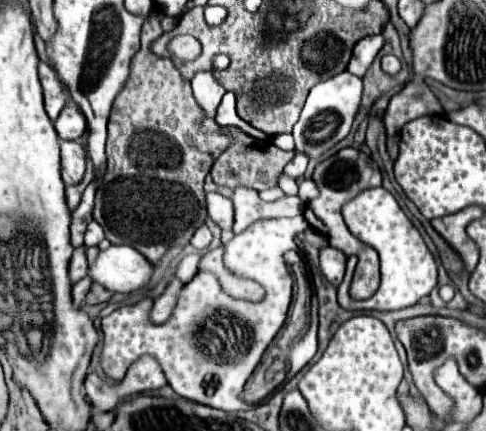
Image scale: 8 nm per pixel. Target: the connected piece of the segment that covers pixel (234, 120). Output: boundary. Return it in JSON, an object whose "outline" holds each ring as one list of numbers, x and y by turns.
{"outline":[[226,92,220,106,218,106,218,112,216,112,216,122,220,126,236,126,240,130,244,130,246,134,258,139,266,140,268,136,264,132,252,128,248,122,244,122,238,114,236,114,236,96,232,92]]}

